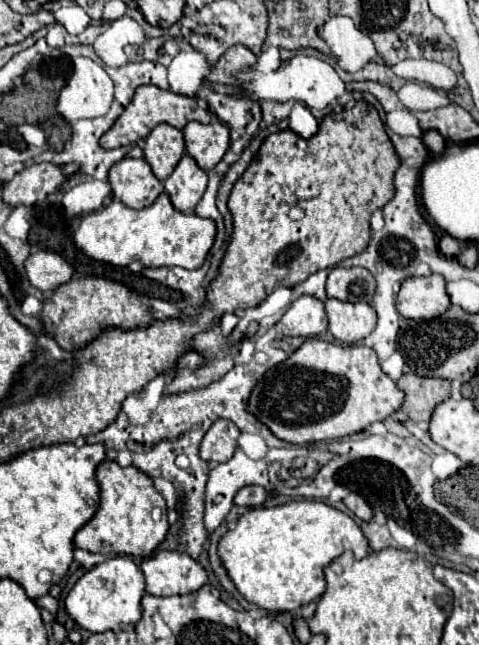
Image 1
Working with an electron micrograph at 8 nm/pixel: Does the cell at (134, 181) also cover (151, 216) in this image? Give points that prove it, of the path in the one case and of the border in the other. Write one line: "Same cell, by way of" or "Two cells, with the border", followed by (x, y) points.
Two cells, with the border (112, 197), (122, 201), (126, 207), (140, 210), (152, 205), (158, 198), (158, 195), (165, 192)

